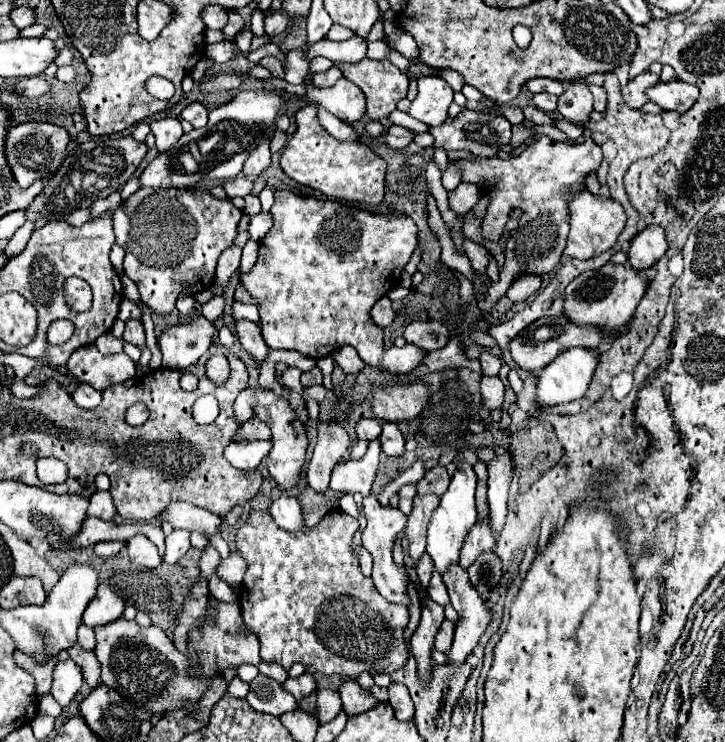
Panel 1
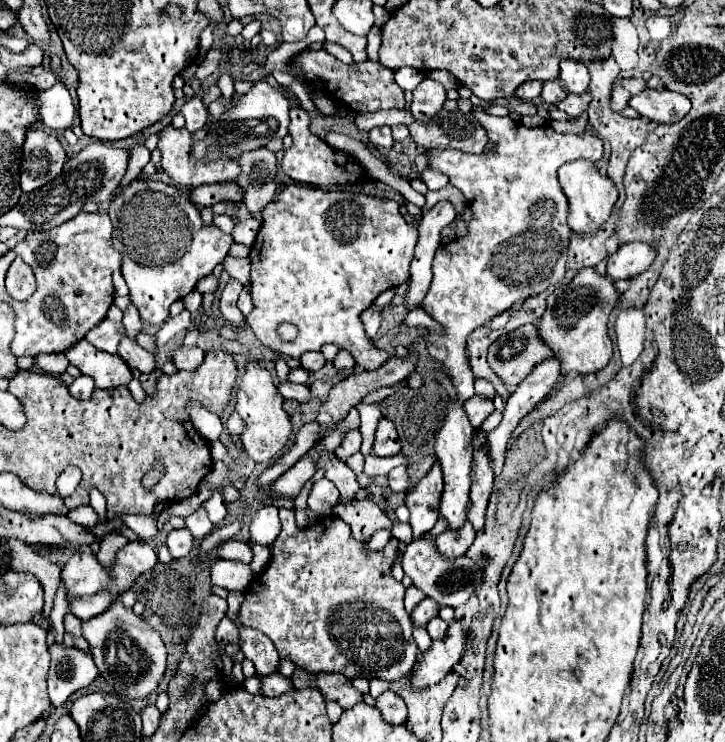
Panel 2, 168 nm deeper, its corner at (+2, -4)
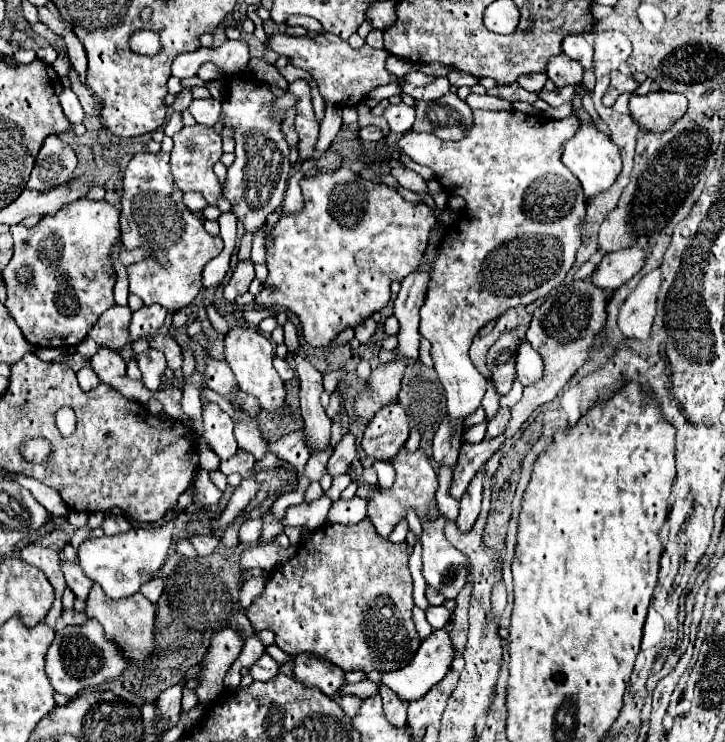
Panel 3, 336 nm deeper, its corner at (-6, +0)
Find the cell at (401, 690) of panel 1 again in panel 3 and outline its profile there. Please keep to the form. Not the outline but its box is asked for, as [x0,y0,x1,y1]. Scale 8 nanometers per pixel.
[380,686,406,726]

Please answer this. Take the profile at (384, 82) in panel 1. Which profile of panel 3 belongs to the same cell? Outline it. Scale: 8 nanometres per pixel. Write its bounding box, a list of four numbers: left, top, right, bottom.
[268,34,398,106]

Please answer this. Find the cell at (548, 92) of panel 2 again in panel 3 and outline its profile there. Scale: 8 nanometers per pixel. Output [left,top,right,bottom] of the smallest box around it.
[548,54,582,86]

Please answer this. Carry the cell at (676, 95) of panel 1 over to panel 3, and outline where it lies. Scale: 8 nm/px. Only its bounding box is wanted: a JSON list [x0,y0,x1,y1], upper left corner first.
[630,92,688,132]

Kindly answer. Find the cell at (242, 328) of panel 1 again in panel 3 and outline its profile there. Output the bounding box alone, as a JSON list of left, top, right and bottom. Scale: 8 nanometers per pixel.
[224,260,254,300]

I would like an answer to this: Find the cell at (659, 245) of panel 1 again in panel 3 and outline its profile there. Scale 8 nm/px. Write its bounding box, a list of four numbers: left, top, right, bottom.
[592,246,646,290]

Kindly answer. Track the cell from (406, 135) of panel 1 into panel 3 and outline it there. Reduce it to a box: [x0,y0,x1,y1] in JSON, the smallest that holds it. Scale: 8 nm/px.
[358,126,384,142]

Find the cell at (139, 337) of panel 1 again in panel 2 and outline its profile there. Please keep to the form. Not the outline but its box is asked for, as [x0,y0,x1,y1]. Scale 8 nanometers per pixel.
[118,336,156,374]

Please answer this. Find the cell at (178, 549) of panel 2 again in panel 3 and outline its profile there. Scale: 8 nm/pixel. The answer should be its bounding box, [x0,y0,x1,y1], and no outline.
[190,534,218,556]

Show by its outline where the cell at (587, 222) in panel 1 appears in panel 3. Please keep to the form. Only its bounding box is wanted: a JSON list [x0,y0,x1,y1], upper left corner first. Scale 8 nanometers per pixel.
[562,110,622,202]

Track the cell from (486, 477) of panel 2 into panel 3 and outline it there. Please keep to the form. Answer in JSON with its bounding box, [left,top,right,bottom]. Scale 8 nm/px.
[486,408,510,440]

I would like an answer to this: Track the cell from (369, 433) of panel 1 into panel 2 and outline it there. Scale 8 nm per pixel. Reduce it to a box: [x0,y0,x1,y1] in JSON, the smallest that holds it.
[334,430,362,460]

